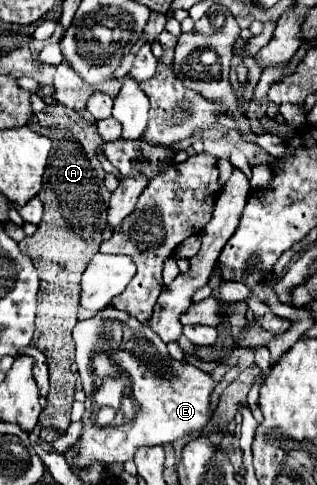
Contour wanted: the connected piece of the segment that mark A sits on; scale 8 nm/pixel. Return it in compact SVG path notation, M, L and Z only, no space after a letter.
M96 127L82 137L82 145L76 141L72 133L66 129L34 129L42 135L48 135L54 143L54 149L48 159L48 167L44 173L44 185L38 193L44 205L44 217L38 225L38 231L28 237L28 245L20 245L20 249L32 255L36 269L40 271L40 291L38 291L38 319L36 333L32 345L38 347L50 365L50 391L46 395L46 409L40 413L42 427L54 427L58 431L66 431L70 425L70 411L74 403L74 383L76 377L72 373L74 363L74 341L72 329L76 325L78 301L80 301L80 277L92 259L98 253L102 243L102 233L106 229L106 209L110 191L104 187L106 171L102 169L100 155L104 153L104 141Z

